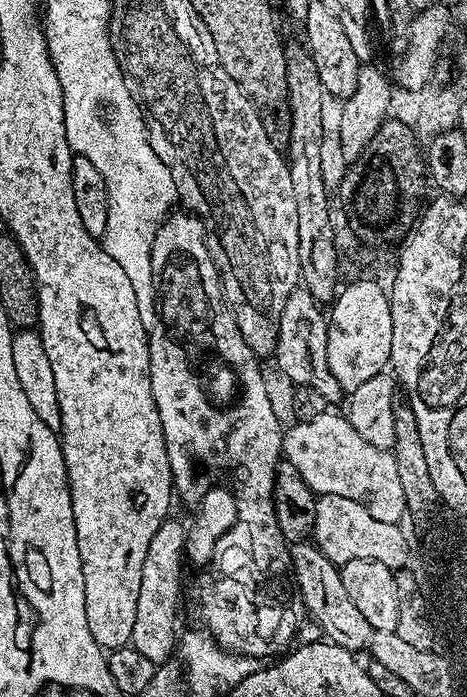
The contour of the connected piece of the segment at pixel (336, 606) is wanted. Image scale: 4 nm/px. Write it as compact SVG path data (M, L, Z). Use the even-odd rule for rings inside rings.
M301 542L291 545L290 572L300 601L304 603L305 613L320 625L321 633L347 652L363 653L372 640L372 627L366 618L362 618L358 606L354 606L354 598L350 598L350 590L346 590L342 582L339 567L330 558L326 558L326 554L322 554L315 543Z

